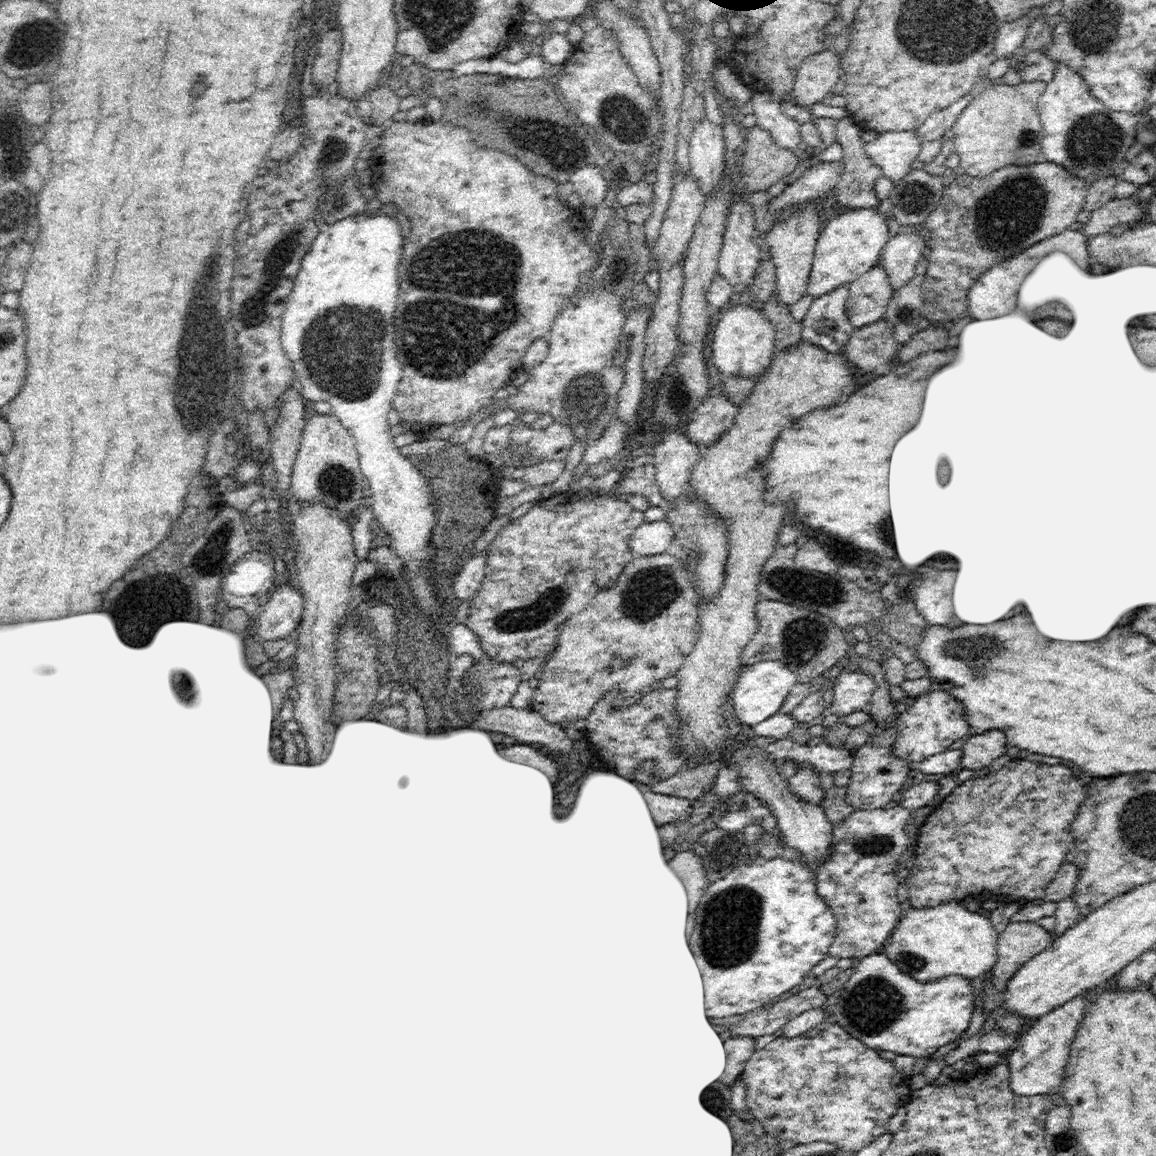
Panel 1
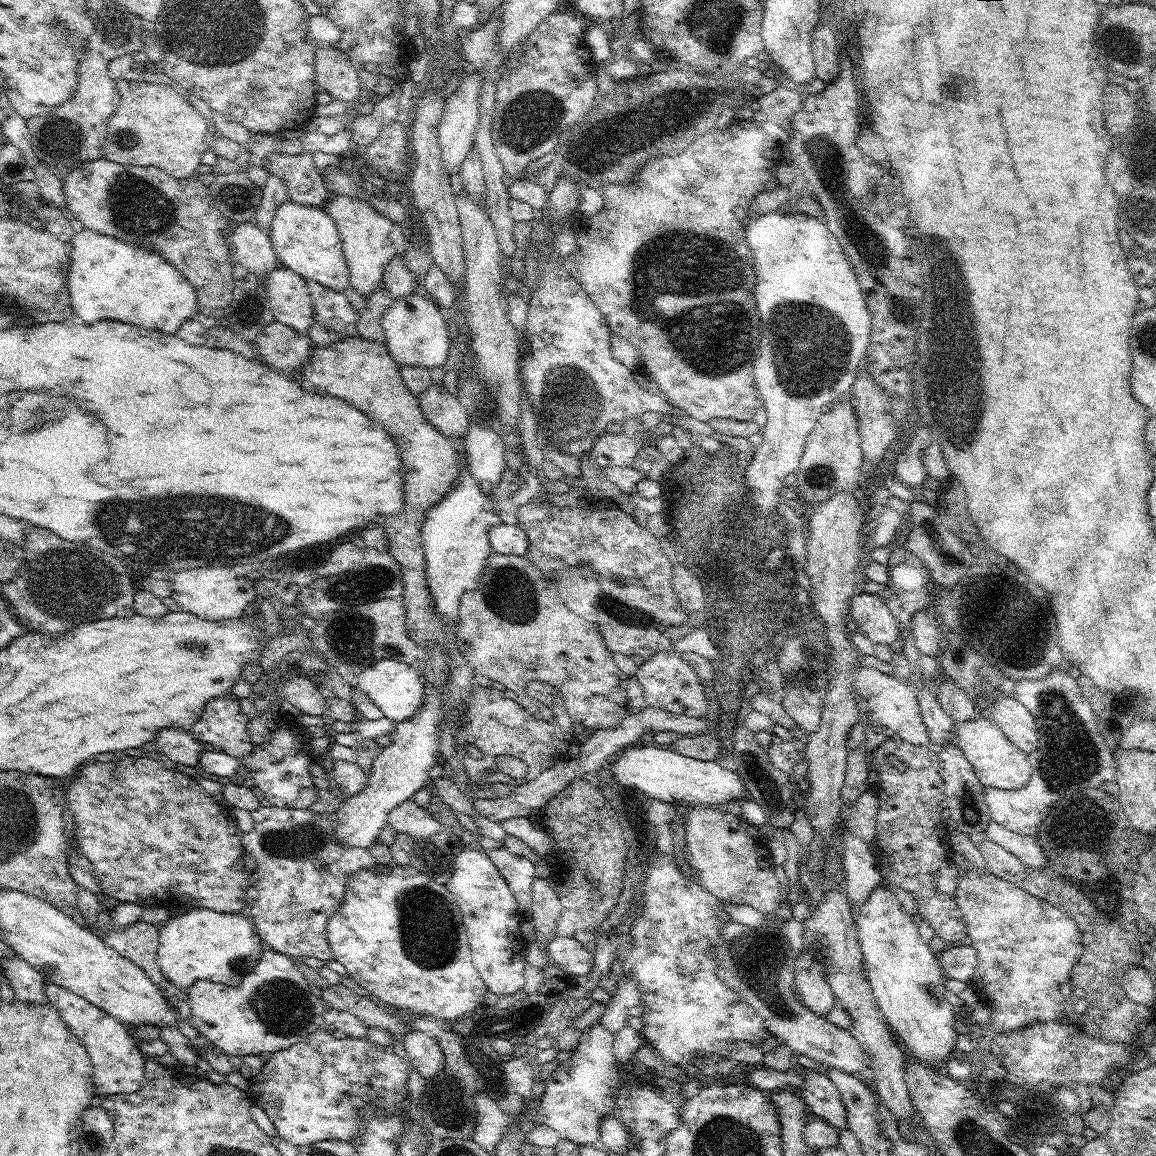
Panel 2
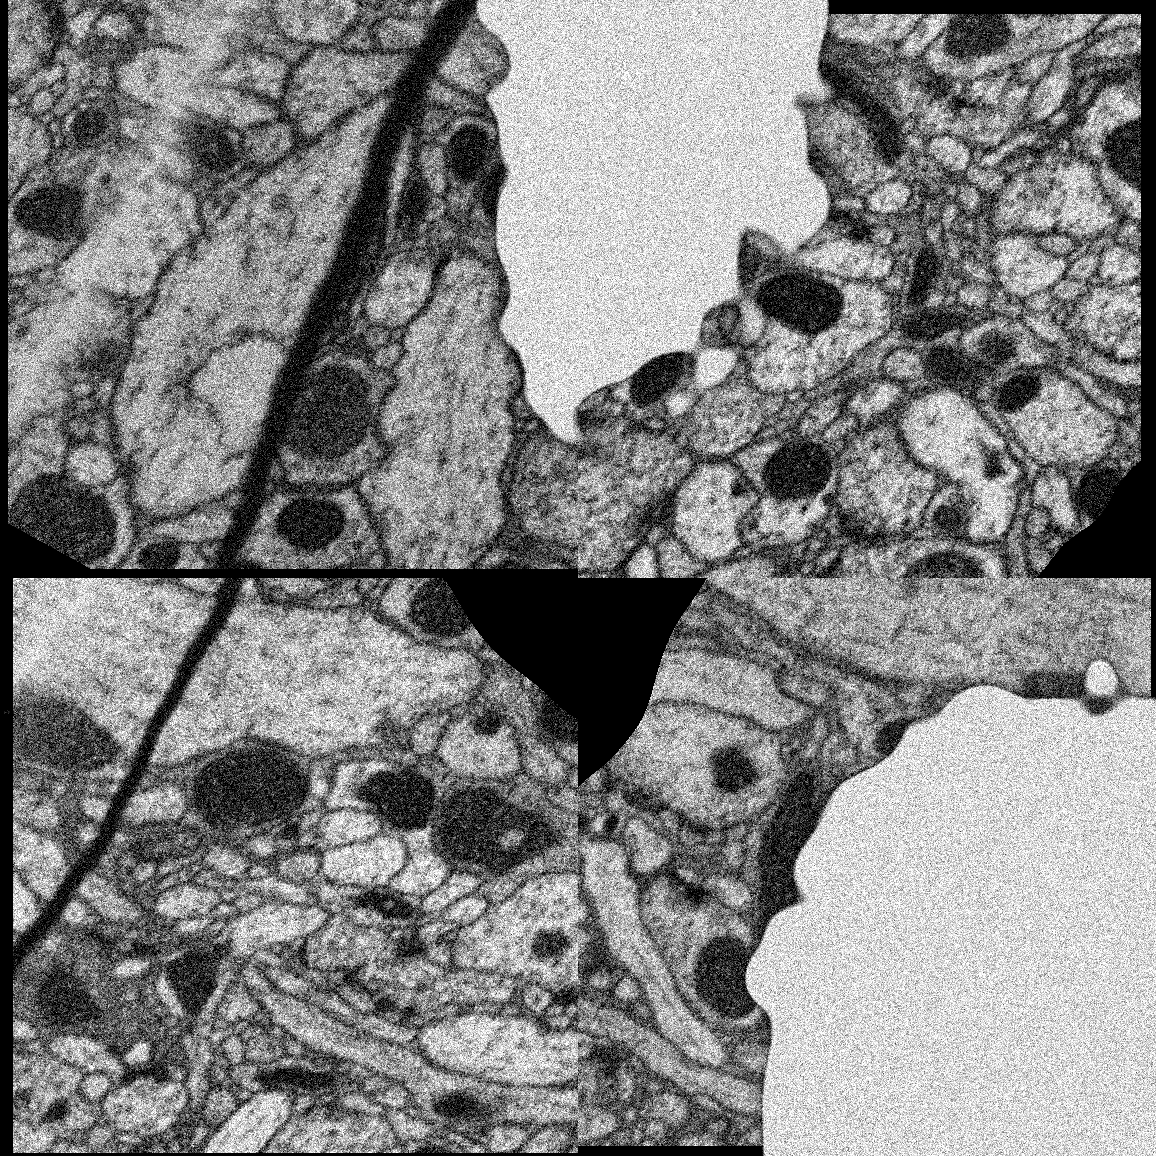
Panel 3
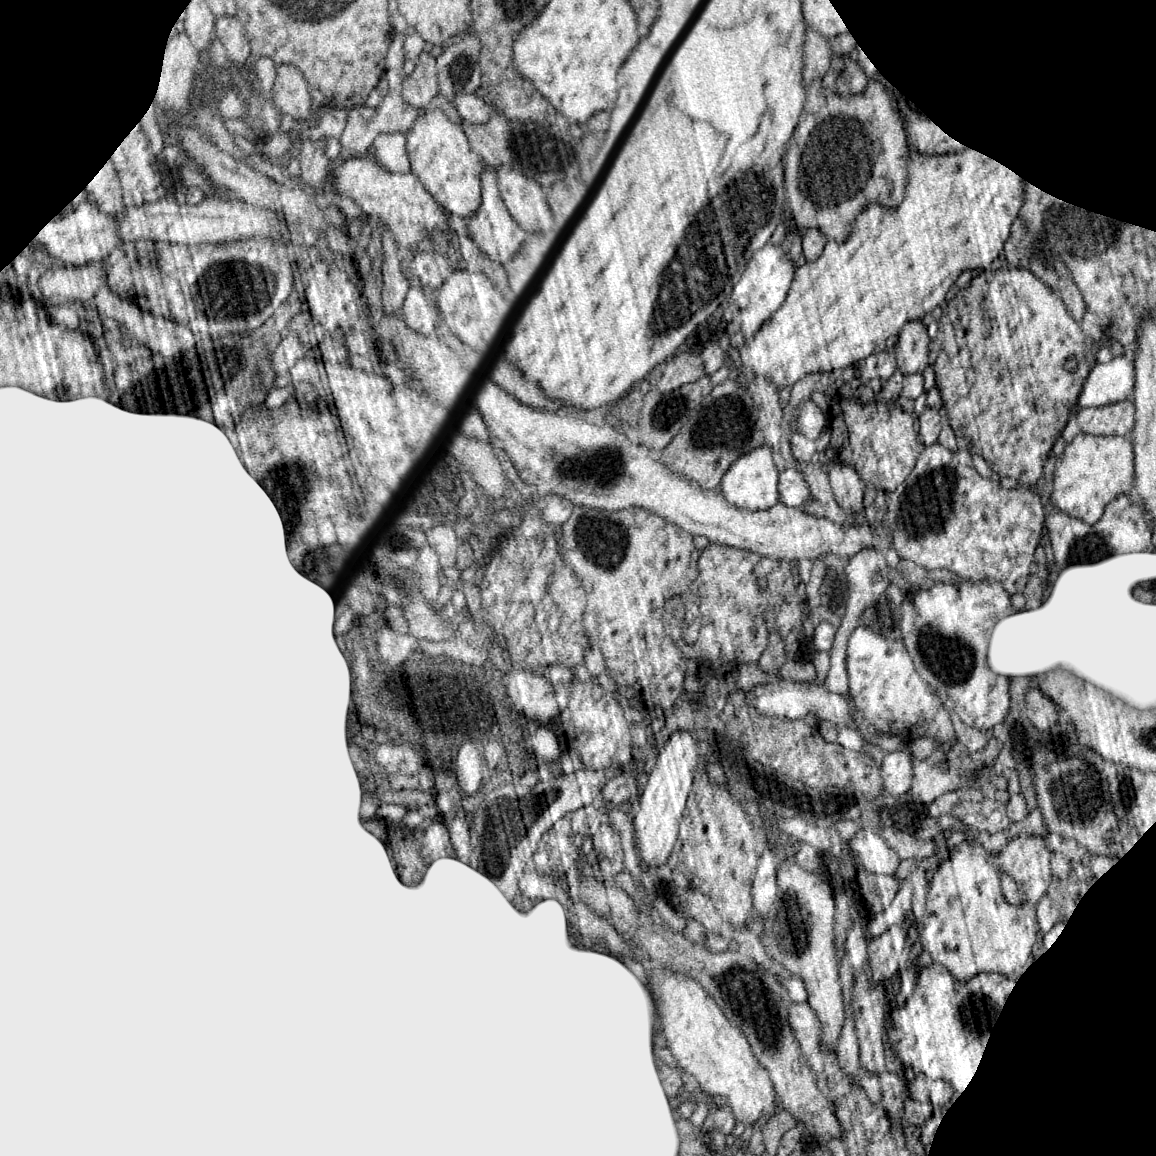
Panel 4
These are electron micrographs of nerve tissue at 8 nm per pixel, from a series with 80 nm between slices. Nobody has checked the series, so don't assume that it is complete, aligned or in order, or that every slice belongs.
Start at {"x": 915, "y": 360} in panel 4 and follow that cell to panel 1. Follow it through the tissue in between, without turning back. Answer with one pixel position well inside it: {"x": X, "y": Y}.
{"x": 979, "y": 751}

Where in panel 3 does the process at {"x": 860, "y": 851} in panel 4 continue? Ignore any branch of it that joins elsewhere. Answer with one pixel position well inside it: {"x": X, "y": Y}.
{"x": 955, "y": 156}

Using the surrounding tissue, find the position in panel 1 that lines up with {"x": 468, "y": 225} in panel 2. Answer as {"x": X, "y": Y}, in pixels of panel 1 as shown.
{"x": 687, "y": 225}

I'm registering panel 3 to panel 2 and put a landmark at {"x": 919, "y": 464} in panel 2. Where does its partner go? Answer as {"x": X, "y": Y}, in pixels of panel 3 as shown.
{"x": 101, "y": 800}

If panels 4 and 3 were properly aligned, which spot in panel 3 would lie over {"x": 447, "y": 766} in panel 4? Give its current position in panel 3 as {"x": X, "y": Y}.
{"x": 113, "y": 951}

